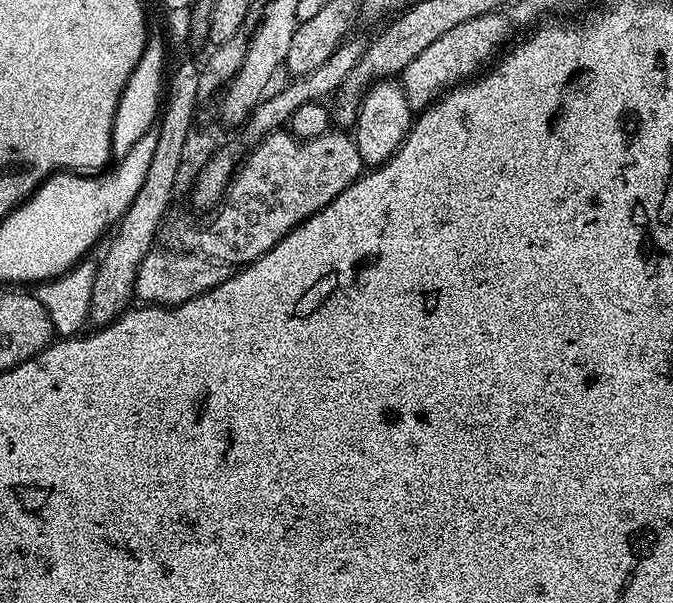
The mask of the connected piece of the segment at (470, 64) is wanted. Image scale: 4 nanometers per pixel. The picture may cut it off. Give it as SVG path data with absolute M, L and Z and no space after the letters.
M497 10L470 18L470 22L462 22L462 26L446 30L438 42L426 46L426 50L422 50L422 54L418 54L418 58L414 58L402 73L402 87L409 104L427 106L445 90L475 77L497 55L496 47L512 32L512 24L504 15L503 11Z

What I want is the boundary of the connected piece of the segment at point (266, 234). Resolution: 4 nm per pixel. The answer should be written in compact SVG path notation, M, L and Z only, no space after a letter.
M277 130L248 153L249 156L245 160L243 157L235 176L229 182L223 200L211 213L212 221L205 228L192 228L185 234L185 249L229 266L252 264L262 258L262 254L278 246L278 242L282 242L286 234L310 219L315 212L334 202L334 198L338 198L338 194L342 194L346 186L354 183L366 168L358 154L355 139L344 130L329 130L312 140L297 140L291 131Z

